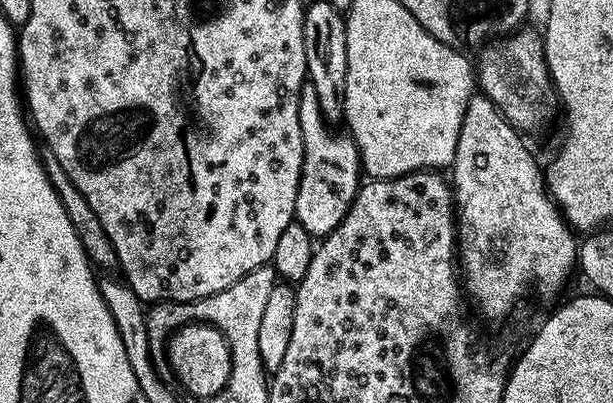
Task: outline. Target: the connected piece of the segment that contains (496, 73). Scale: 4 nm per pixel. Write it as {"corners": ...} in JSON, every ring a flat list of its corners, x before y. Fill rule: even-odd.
{"corners":[[515,31,481,50,482,58,476,61,476,85,481,96,487,97,498,108,499,115,512,128,529,135,553,119,554,112,559,112,560,102,548,71,543,38,526,32]]}

